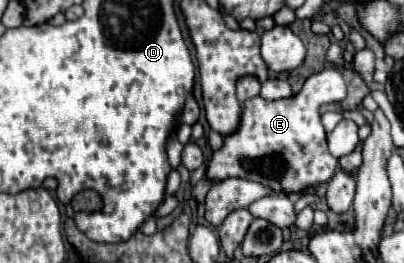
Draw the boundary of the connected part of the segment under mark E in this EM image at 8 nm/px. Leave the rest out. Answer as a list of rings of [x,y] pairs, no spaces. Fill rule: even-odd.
[[[325,68],[305,80],[299,94],[289,98],[267,102],[261,96],[243,102],[241,122],[233,134],[223,136],[223,146],[213,152],[207,164],[207,180],[220,181],[226,178],[243,178],[259,182],[273,190],[273,194],[301,194],[307,188],[317,188],[331,180],[338,159],[327,150],[327,135],[319,108],[327,102],[339,102],[345,98],[347,86],[337,68]],[[263,162],[284,162],[284,166],[253,166]]]

